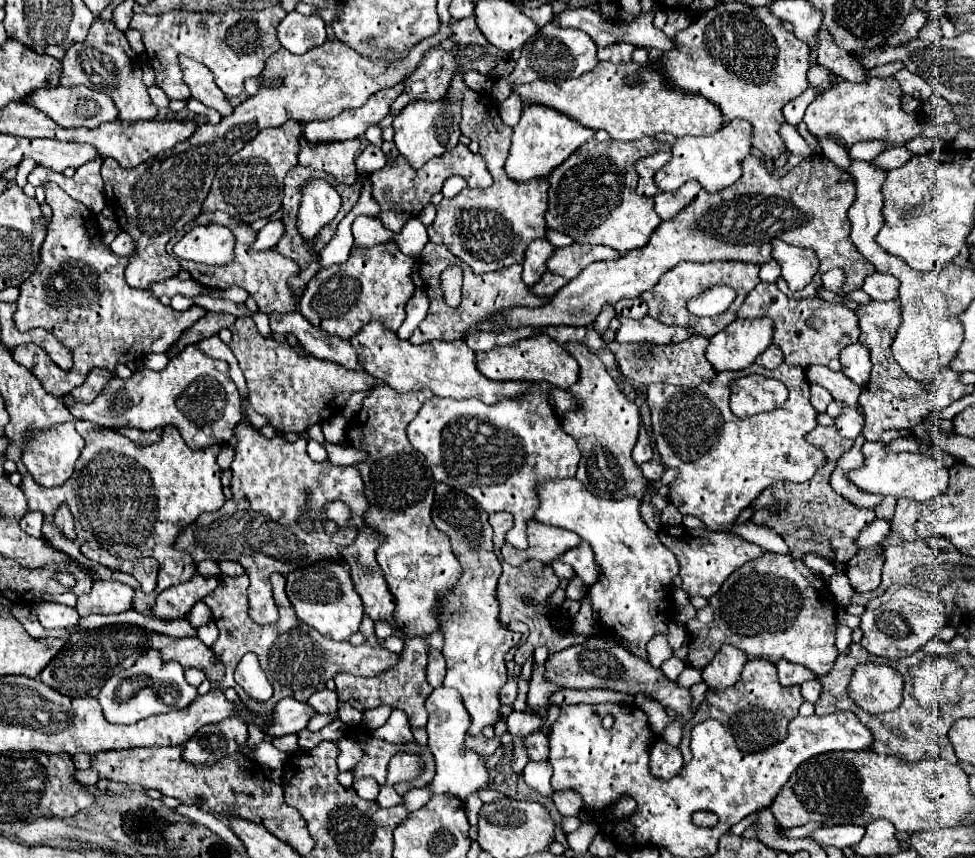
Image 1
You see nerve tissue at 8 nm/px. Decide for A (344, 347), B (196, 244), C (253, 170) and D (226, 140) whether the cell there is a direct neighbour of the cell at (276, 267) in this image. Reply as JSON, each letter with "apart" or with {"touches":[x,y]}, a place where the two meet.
{"A":{"touches":[282,313]},"B":{"touches":[205,262]},"C":{"touches":[227,214]},"D":{"touches":[175,235]}}

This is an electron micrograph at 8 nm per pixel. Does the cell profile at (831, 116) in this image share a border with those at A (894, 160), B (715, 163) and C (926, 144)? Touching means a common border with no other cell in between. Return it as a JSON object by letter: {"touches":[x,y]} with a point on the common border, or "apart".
{"A":{"touches":[896,146]},"B":"apart","C":{"touches":[918,136]}}

